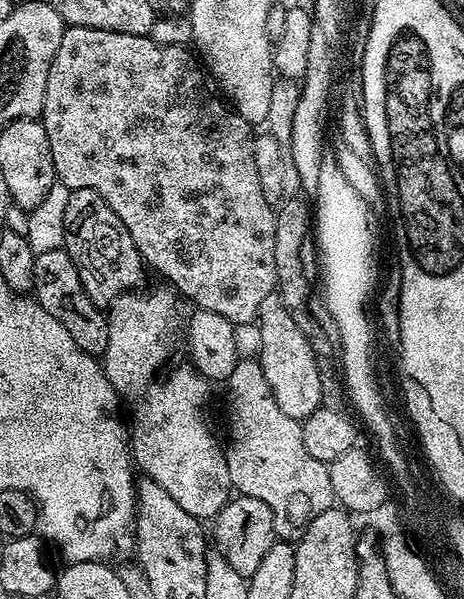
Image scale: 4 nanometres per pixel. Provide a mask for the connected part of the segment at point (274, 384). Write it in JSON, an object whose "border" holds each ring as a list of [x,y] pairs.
{"border":[[[279,291],[266,294],[262,301],[262,306],[258,306],[258,314],[255,323],[261,330],[261,348],[258,353],[258,359],[262,366],[262,374],[266,374],[266,382],[270,384],[270,390],[274,394],[274,402],[278,402],[278,407],[289,417],[298,421],[304,421],[314,410],[322,407],[320,400],[324,396],[324,384],[320,381],[320,364],[318,352],[313,348],[311,352],[308,349],[314,346],[309,333],[304,332],[290,318],[290,310],[286,306],[280,308],[282,298],[276,300]]]}

